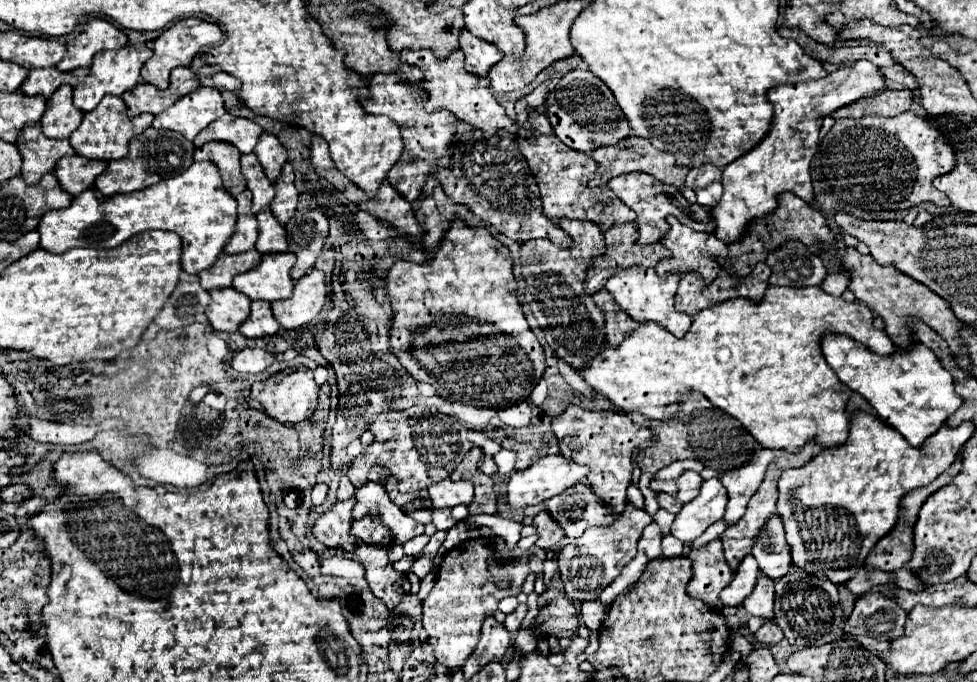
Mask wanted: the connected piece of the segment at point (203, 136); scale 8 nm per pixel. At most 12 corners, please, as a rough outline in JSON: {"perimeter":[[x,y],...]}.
{"perimeter":[[224,113],[196,135],[198,147],[224,141],[252,153],[262,127]]}

